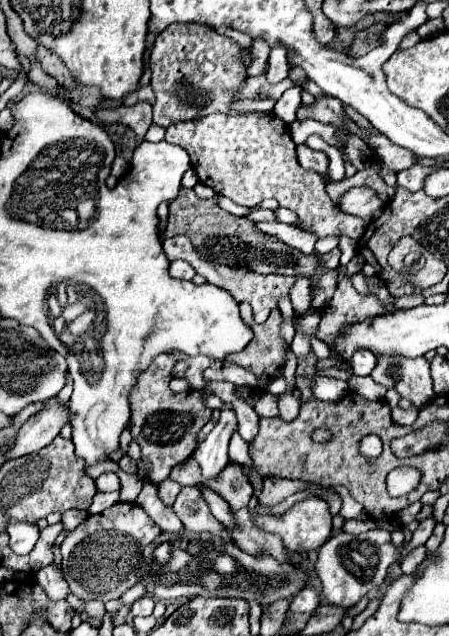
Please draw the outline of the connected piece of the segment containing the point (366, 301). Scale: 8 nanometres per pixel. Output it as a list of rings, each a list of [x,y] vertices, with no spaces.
[[[344,276],[338,284],[334,298],[328,308],[322,312],[322,320],[318,326],[318,338],[322,342],[332,342],[342,326],[372,318],[386,312],[386,304],[378,300],[378,296],[362,296],[350,282],[350,276]]]

